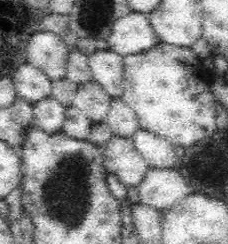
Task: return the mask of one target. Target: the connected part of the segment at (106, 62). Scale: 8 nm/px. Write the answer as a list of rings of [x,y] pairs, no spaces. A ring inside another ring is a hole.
[[[111,51],[95,52],[88,58],[93,80],[112,98],[121,99],[123,86],[123,61]]]

